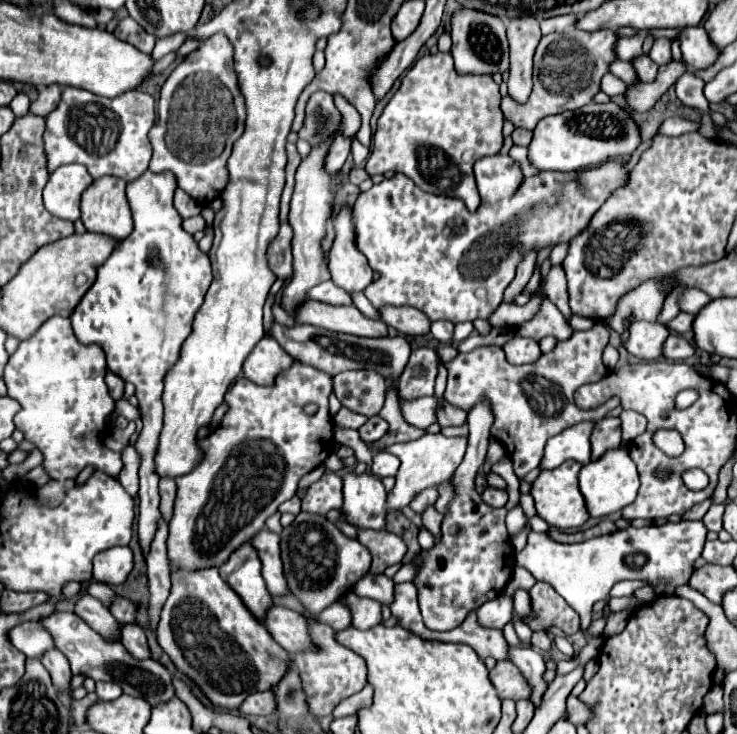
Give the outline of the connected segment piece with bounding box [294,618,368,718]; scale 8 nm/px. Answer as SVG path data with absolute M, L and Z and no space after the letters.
M308 618L310 624L310 634L314 644L318 646L318 652L302 652L294 656L294 666L298 668L308 700L310 700L310 712L316 714L318 718L328 716L336 704L356 692L360 692L366 686L366 662L360 660L358 654L352 650L340 646L334 640L334 630L326 624L316 624L312 618Z

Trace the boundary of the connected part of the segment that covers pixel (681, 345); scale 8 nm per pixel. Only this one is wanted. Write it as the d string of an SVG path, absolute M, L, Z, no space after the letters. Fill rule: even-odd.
M672 332L670 340L666 340L666 358L678 362L678 360L688 360L692 356L694 356L694 346L680 334Z

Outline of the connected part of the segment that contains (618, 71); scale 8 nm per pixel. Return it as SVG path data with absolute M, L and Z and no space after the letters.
M614 60L614 64L610 64L610 72L612 72L614 76L618 76L620 80L624 80L626 84L630 84L630 82L638 80L638 78L636 78L636 72L634 72L634 68L632 68L632 64L630 64L630 62Z

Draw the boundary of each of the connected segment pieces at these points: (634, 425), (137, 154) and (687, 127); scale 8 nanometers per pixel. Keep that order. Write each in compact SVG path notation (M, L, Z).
M622 410L620 412L620 420L622 420L622 440L624 442L630 442L634 440L638 434L646 432L646 426L648 426L648 420L634 412L634 410Z
M66 86L60 104L46 116L44 148L48 168L54 172L58 166L76 162L84 164L92 178L112 174L126 182L136 180L152 158L148 132L154 120L154 98L142 90L130 90L116 98L102 98L84 88Z
M670 118L662 124L662 128L658 132L666 134L666 136L680 136L686 132L696 132L696 130L698 130L698 122L688 122L682 118Z

